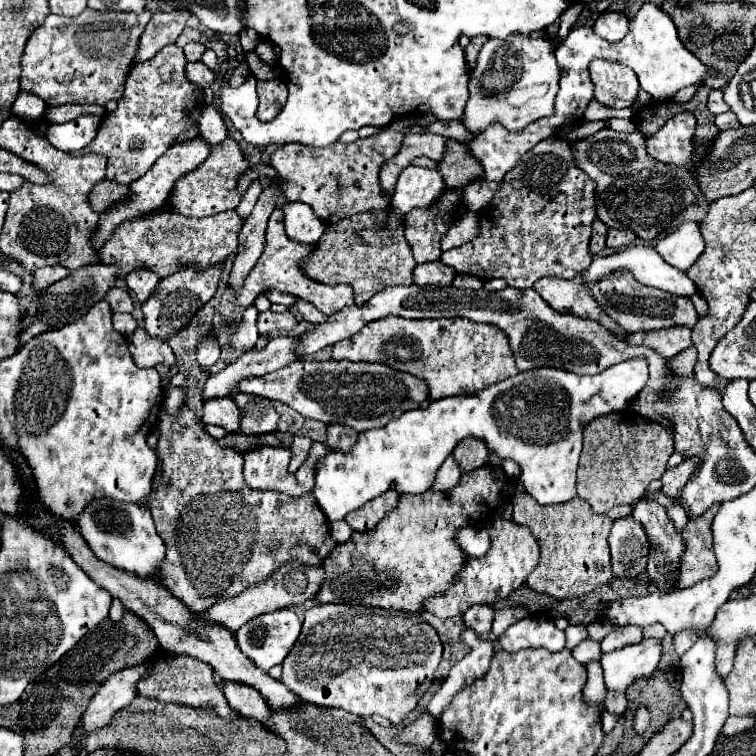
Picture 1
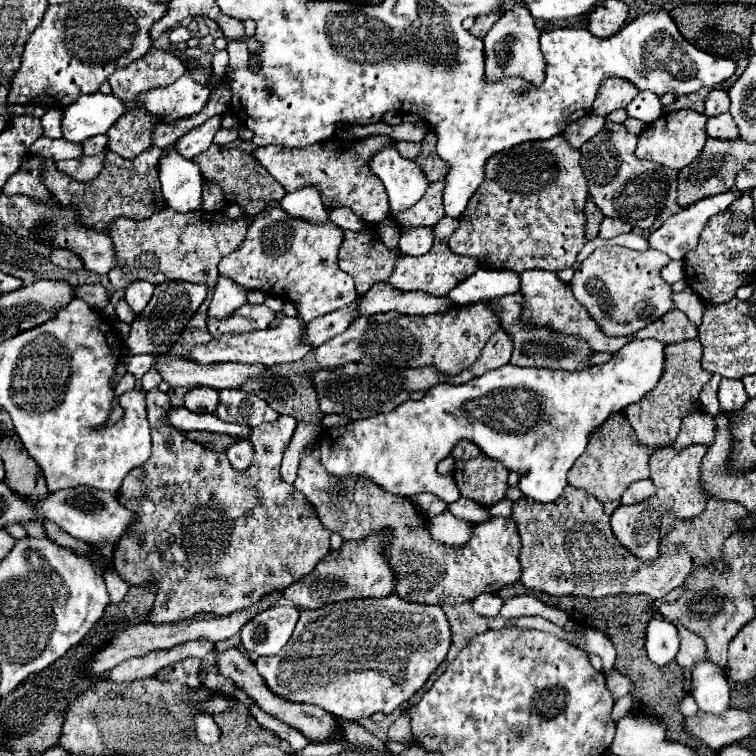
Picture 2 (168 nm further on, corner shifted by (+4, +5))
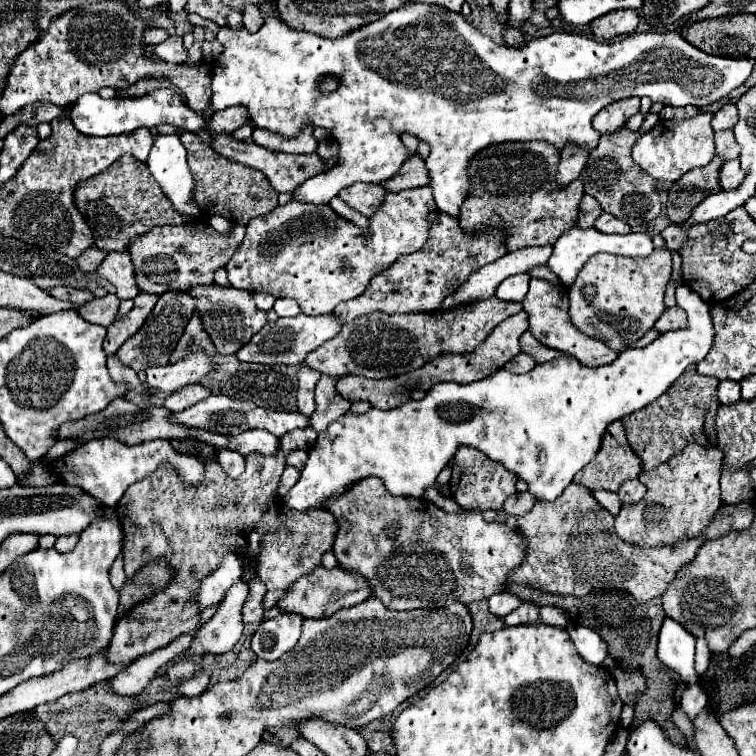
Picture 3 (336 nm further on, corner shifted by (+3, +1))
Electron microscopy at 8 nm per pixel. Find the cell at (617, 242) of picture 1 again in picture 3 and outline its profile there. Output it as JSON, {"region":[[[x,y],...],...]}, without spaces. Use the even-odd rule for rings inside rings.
{"region":[[[603,213],[603,215],[597,219],[595,229],[601,231],[601,233],[619,233],[619,235],[631,233],[631,227],[629,227],[627,223],[623,223],[621,219],[615,219],[615,217],[609,215],[609,213]]]}

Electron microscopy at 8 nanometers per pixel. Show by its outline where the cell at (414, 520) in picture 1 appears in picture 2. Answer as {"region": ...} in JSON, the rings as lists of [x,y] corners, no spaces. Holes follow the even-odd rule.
{"region":[[[370,535],[362,541],[344,541],[340,551],[330,551],[312,573],[304,575],[304,579],[292,583],[282,591],[282,597],[292,601],[300,609],[318,609],[326,603],[360,599],[360,597],[388,597],[394,593],[394,573],[384,559],[386,535]]]}

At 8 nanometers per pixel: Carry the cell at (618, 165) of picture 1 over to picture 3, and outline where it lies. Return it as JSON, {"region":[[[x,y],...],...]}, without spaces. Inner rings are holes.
{"region":[[[653,113],[653,115],[645,117],[639,131],[629,131],[627,127],[621,127],[615,133],[601,135],[599,145],[589,153],[589,159],[581,171],[581,177],[579,177],[585,185],[585,193],[593,195],[605,213],[611,213],[613,217],[623,219],[631,227],[645,225],[647,221],[655,219],[661,213],[657,181],[649,173],[645,173],[639,165],[635,165],[635,161],[631,159],[633,145],[657,121],[659,121],[659,115]]]}

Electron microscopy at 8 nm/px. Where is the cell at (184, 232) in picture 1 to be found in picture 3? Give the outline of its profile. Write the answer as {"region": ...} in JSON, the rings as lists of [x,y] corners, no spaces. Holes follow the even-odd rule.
{"region":[[[201,221],[183,223],[179,227],[153,227],[135,237],[127,251],[135,267],[135,283],[141,291],[161,295],[165,291],[189,291],[195,285],[211,285],[213,273],[225,267],[245,237],[245,227],[235,223],[229,233],[219,233]]]}

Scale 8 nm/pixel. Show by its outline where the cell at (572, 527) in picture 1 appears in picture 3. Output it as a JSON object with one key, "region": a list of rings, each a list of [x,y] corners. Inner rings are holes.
{"region":[[[571,483],[561,493],[561,499],[553,503],[537,501],[529,513],[517,517],[517,531],[525,537],[527,557],[519,569],[509,573],[509,581],[529,585],[543,593],[573,597],[615,589],[633,595],[637,603],[645,603],[667,591],[677,573],[693,561],[705,541],[719,539],[729,531],[743,531],[753,523],[753,517],[753,503],[721,505],[699,537],[681,539],[667,547],[643,549],[621,541],[613,529],[613,515],[597,503],[589,489]]]}

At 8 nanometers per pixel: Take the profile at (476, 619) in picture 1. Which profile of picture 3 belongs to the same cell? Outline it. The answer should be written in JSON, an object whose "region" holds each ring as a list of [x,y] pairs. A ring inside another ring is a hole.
{"region":[[[507,591],[491,595],[489,597],[489,611],[497,617],[505,617],[507,613],[511,613],[515,607],[519,607],[521,599],[517,599],[515,595],[509,595]]]}

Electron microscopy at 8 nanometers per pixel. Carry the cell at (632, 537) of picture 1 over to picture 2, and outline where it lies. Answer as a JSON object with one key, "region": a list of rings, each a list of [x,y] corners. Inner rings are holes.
{"region":[[[690,445],[684,449],[664,447],[656,449],[650,457],[650,479],[656,485],[656,495],[638,505],[620,505],[612,513],[612,531],[616,539],[628,547],[642,561],[654,561],[658,557],[658,537],[664,513],[672,513],[676,519],[692,519],[700,515],[710,499],[700,483],[700,463],[706,455],[704,445]]]}

